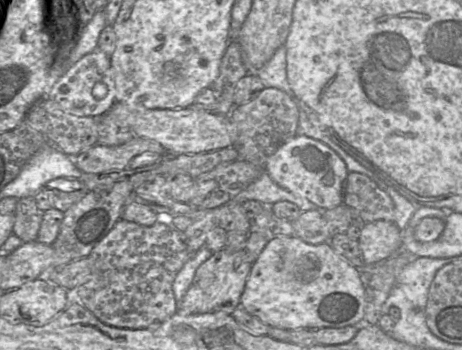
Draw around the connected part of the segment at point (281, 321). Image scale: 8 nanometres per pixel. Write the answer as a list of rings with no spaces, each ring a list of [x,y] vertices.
[[[270,235],[269,242],[251,266],[239,306],[272,328],[343,328],[354,326],[364,319],[366,289],[359,269],[338,255],[328,242],[311,245],[296,236]]]

